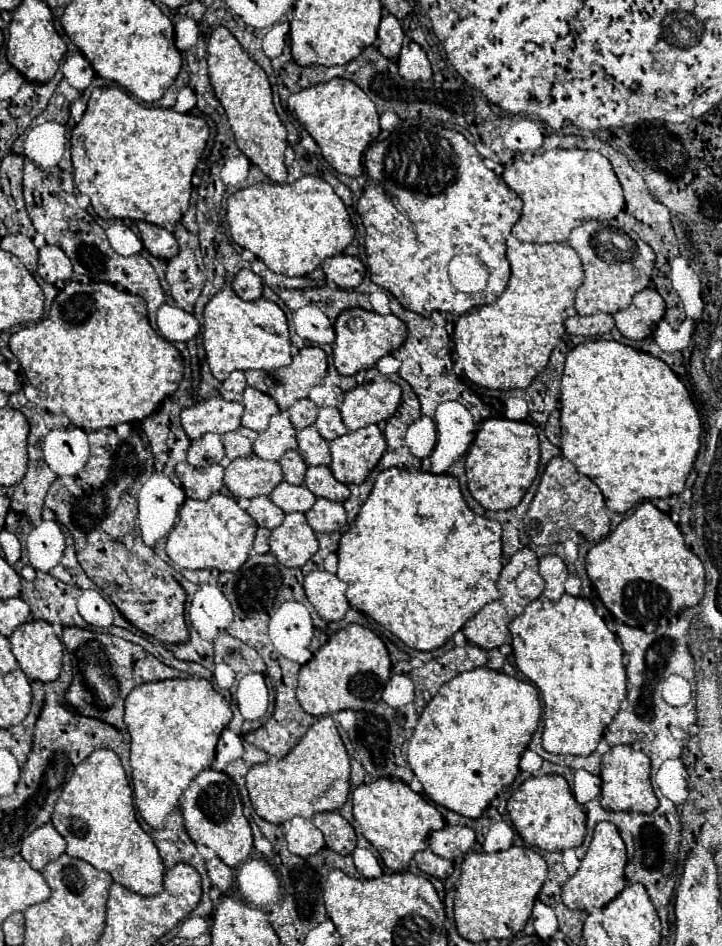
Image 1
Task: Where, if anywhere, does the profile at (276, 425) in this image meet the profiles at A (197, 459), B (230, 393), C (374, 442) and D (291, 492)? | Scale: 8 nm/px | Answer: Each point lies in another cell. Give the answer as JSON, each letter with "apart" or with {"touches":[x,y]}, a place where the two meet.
{"A":"apart","B":"apart","C":"apart","D":"apart"}

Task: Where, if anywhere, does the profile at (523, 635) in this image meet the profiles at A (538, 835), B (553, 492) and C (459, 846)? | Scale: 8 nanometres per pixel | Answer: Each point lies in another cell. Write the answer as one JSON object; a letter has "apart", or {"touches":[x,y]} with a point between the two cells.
{"A":"apart","B":"apart","C":"apart"}

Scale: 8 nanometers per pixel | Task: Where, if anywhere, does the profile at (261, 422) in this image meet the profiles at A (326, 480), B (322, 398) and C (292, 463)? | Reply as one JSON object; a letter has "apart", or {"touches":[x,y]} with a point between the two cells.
{"A":"apart","B":"apart","C":"apart"}

